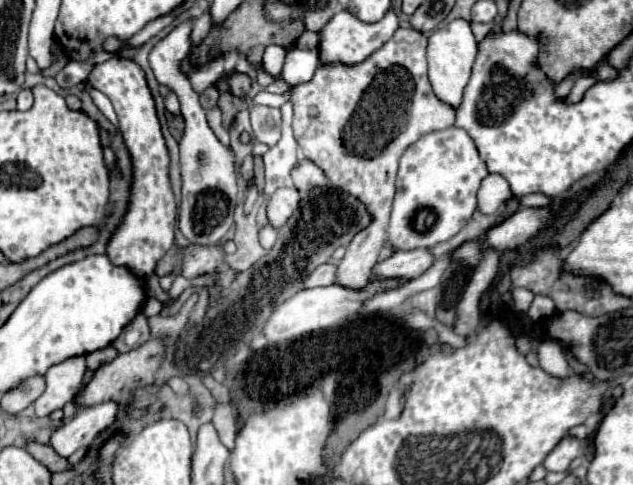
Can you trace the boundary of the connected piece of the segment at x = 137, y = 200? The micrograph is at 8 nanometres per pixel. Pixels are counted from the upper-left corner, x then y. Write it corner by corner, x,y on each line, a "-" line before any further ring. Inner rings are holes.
110,58
108,62
94,64
86,82
110,98
120,120
118,132
122,134
134,164
132,202
122,226
108,242
108,258
116,266
126,266
132,274
138,274
138,278
148,278
154,274
156,262
174,244
174,226
178,216
170,184
170,154
158,120
156,102
144,70
130,58

